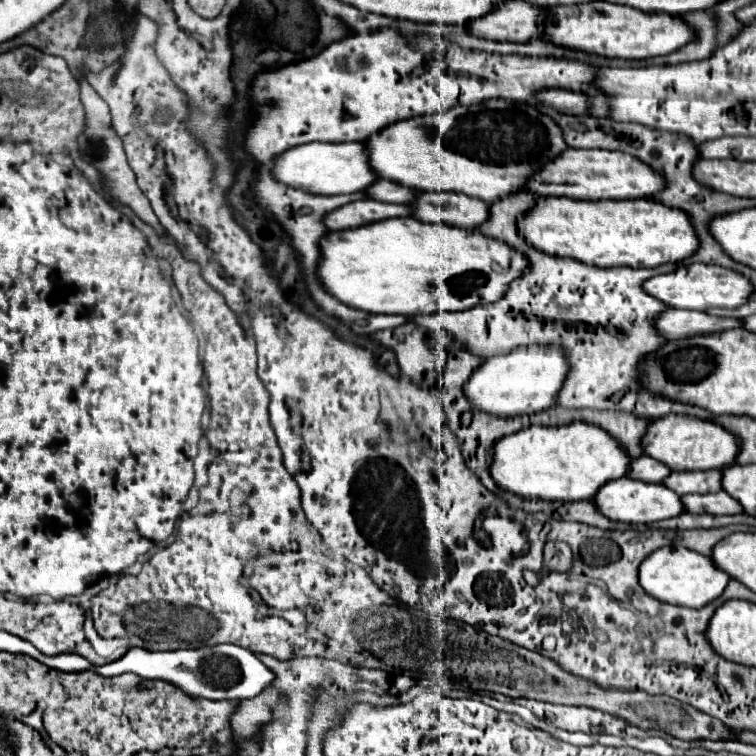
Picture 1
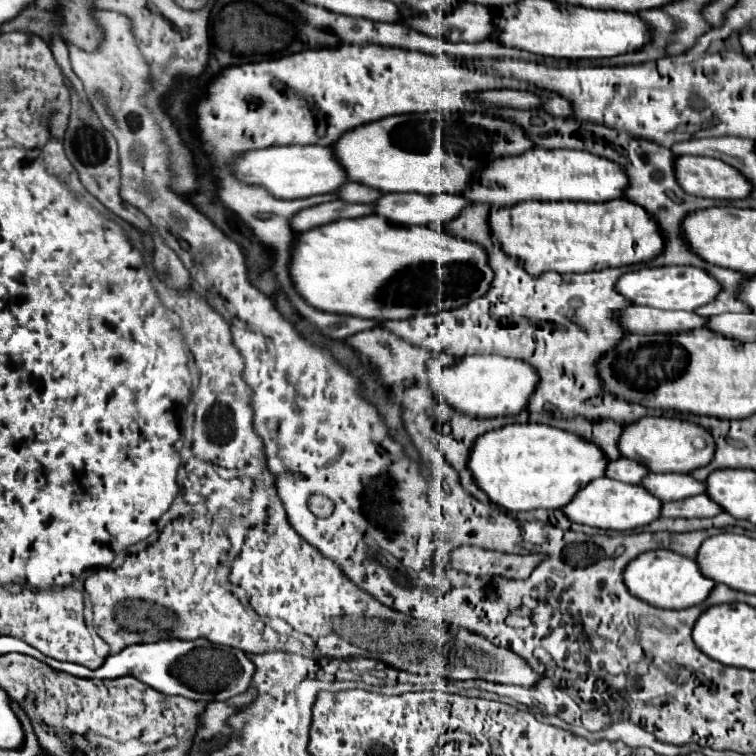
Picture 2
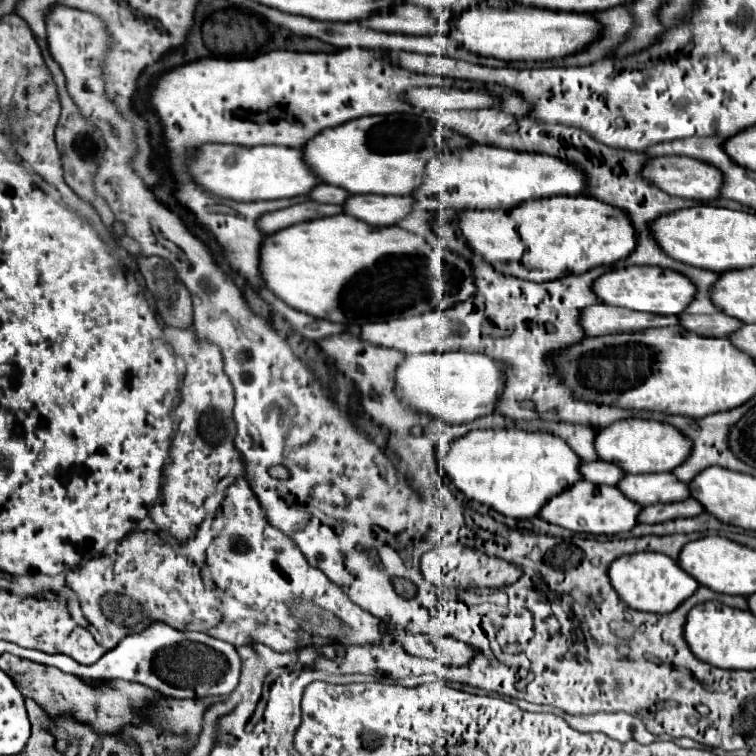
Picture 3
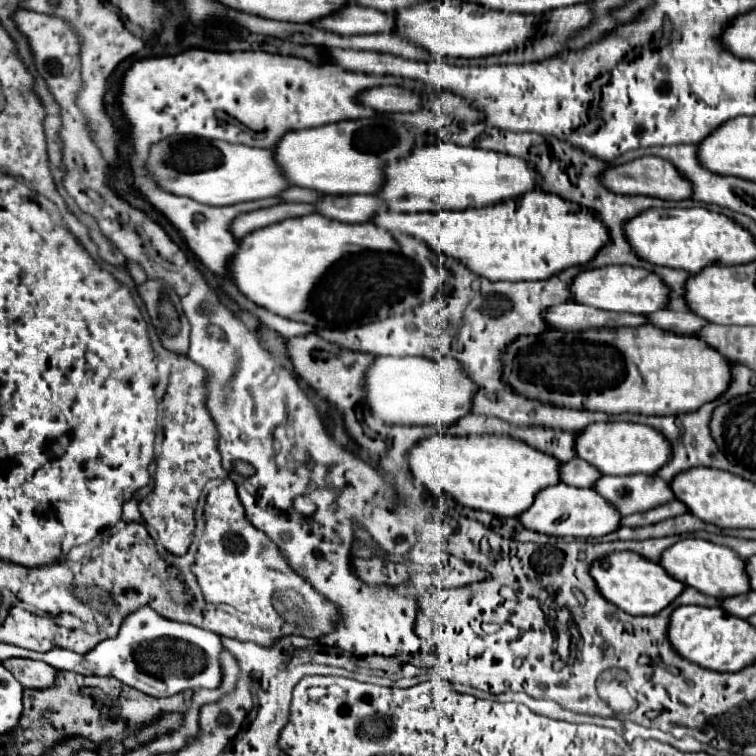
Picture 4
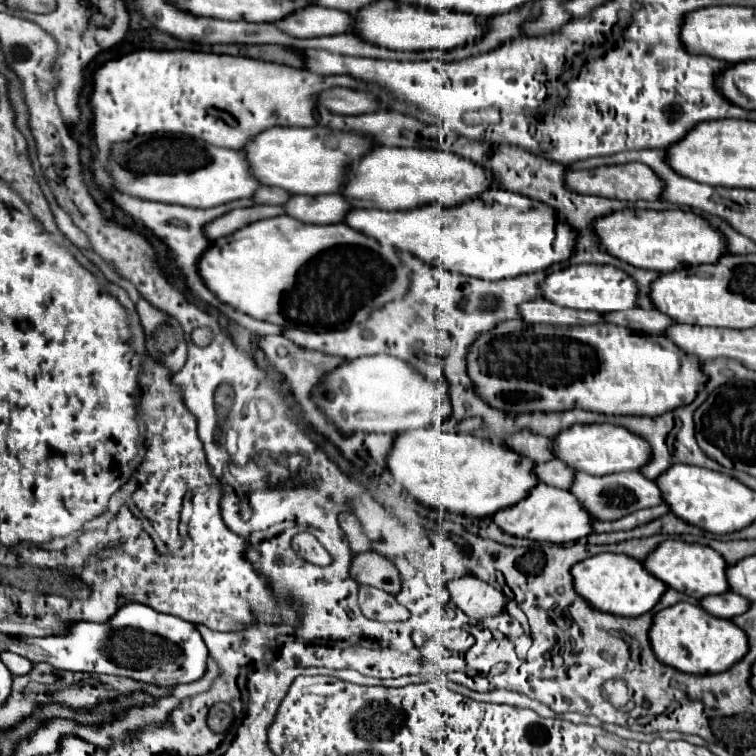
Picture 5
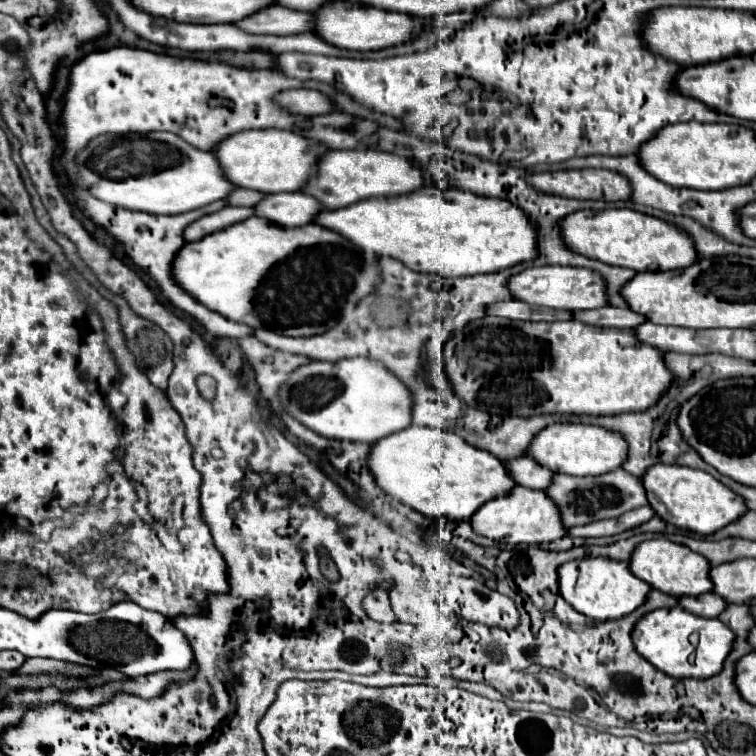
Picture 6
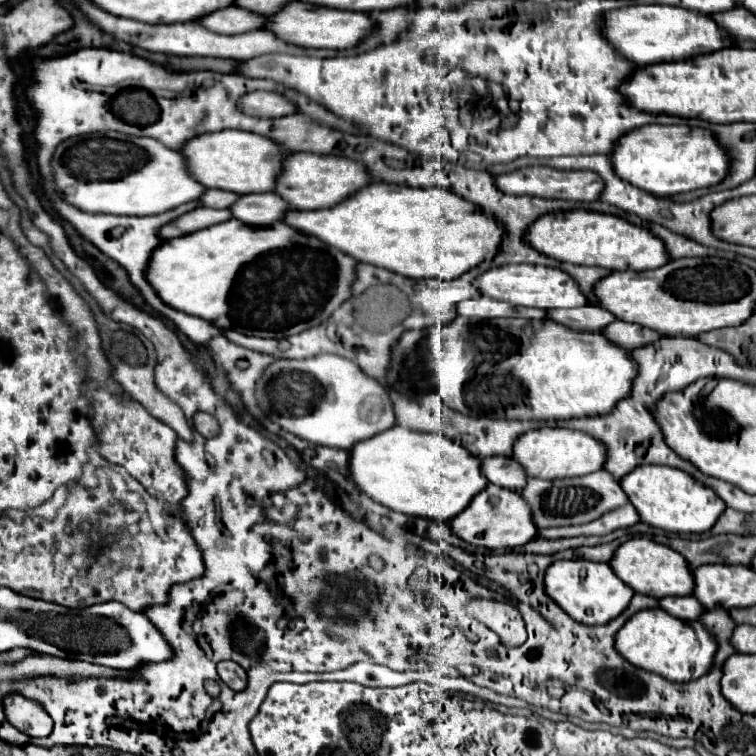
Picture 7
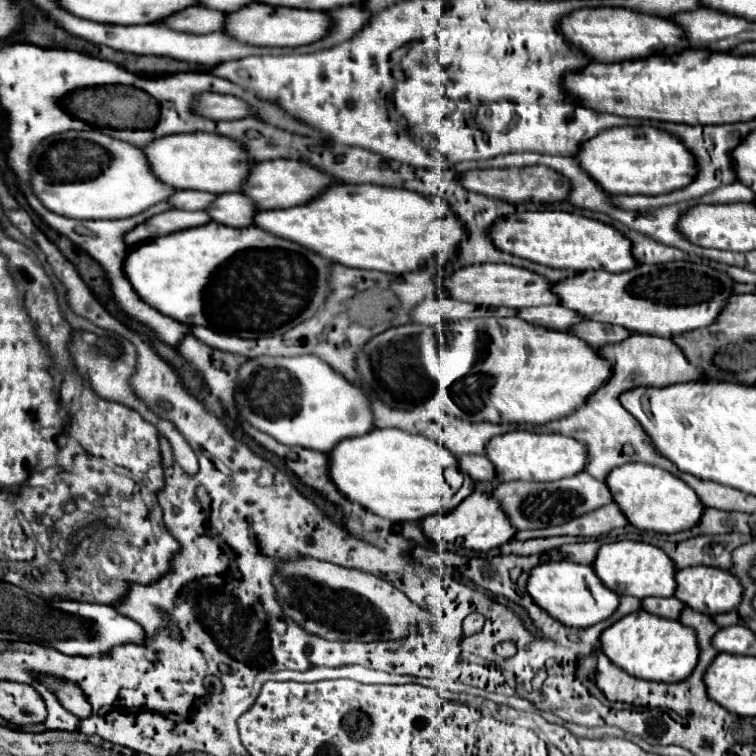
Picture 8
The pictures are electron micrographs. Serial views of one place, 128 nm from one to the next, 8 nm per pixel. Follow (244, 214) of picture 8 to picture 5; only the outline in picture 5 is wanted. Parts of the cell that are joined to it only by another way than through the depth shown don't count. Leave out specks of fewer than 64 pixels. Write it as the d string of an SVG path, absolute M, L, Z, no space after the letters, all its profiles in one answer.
M338 194L290 196L282 208L286 216L306 224L338 224L342 222L342 214L350 210L350 206L346 206L346 200Z

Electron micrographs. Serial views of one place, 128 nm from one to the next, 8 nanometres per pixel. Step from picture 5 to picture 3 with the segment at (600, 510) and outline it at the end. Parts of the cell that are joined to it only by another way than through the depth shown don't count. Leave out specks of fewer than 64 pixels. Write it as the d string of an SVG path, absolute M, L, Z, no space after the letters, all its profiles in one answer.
M626 474L618 484L618 490L645 507L655 503L680 502L690 496L688 484L682 484L674 474Z

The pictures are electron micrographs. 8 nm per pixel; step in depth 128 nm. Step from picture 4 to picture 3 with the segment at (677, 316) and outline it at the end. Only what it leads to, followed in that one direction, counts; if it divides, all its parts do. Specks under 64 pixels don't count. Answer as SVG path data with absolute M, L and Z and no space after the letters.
M684 310L684 312L678 314L678 320L680 320L680 326L684 330L690 330L690 332L696 332L696 334L702 334L702 336L716 336L716 338L728 336L730 332L734 332L742 326L742 322L738 322L736 318L726 318L726 314L722 312L688 314Z

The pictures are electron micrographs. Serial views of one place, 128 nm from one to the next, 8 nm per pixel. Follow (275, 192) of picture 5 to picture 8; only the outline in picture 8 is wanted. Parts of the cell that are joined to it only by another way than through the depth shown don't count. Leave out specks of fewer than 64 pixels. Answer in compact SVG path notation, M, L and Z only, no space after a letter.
M178 190L168 198L168 204L178 210L204 210L216 194L210 192L198 192L198 190Z

